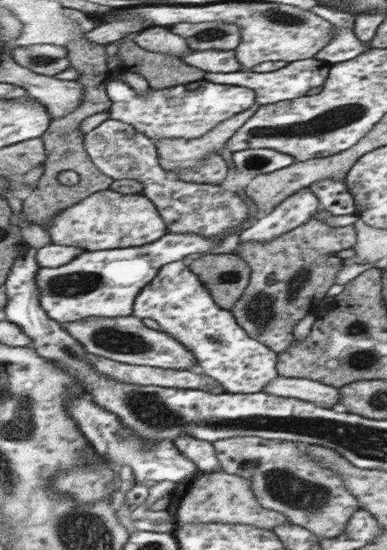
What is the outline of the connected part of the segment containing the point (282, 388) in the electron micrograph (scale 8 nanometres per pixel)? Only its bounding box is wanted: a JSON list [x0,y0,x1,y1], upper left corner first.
[262,373,340,409]

